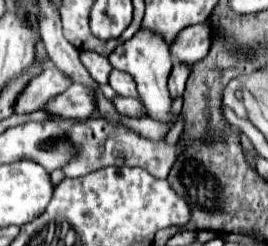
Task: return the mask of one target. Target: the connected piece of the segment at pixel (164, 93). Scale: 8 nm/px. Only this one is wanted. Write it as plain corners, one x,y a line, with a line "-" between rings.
139,30
127,44
117,46
111,54
109,54
109,62
113,68
117,70
125,70
127,74
133,76
135,84
137,84
137,92
139,92
139,100
143,102
147,116
163,122
163,124
175,124
177,122
177,114
171,112
173,106
173,98
169,94
167,88
167,78
171,72
171,54
169,54
169,46
161,42
159,36
153,36
145,30

